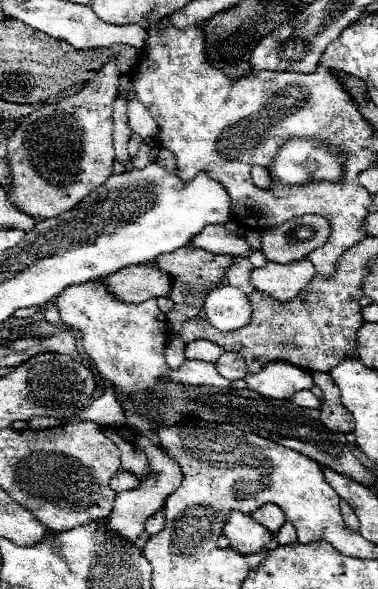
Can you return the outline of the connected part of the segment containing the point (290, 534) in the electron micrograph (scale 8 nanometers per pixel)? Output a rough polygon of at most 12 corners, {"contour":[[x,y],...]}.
{"contour":[[285,521],[277,533],[279,545],[289,545],[295,539],[295,527]]}

